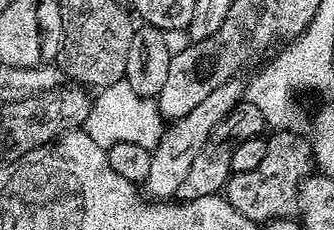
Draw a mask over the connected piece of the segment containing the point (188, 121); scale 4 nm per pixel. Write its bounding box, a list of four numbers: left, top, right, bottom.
[144,80,243,200]

